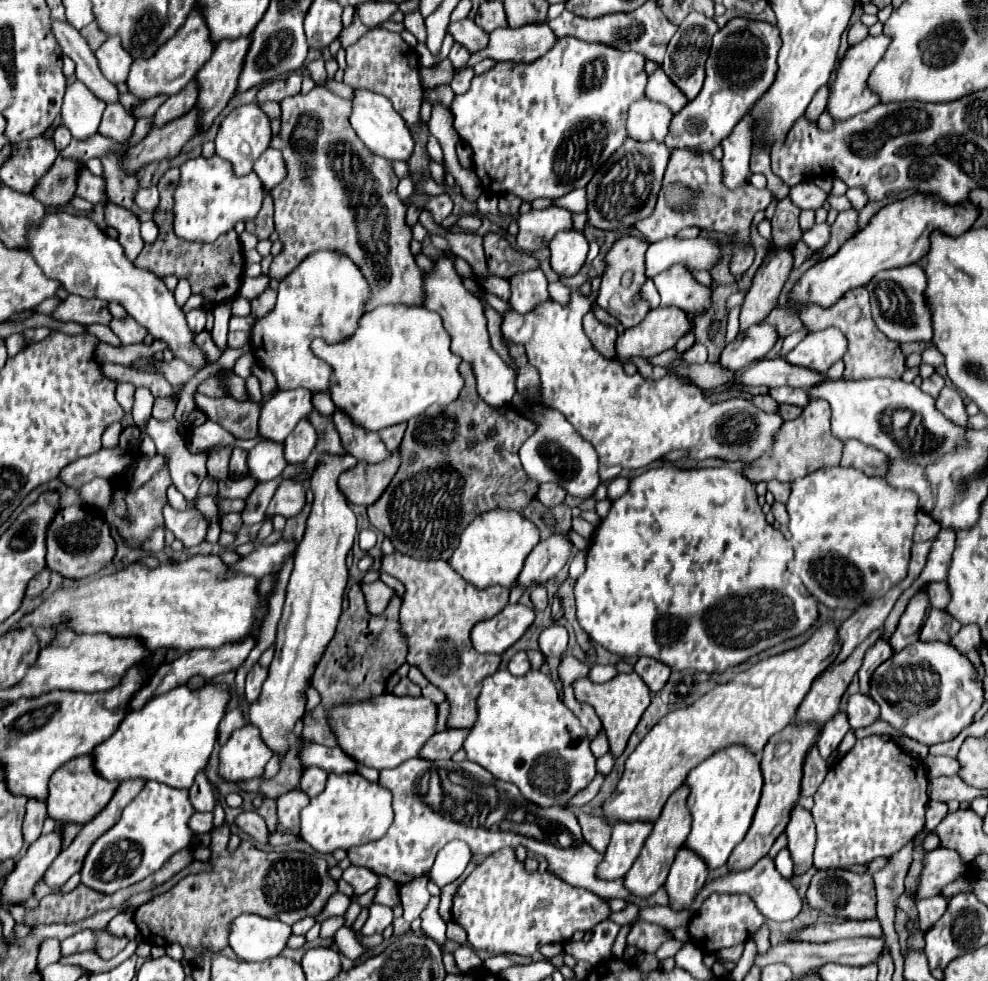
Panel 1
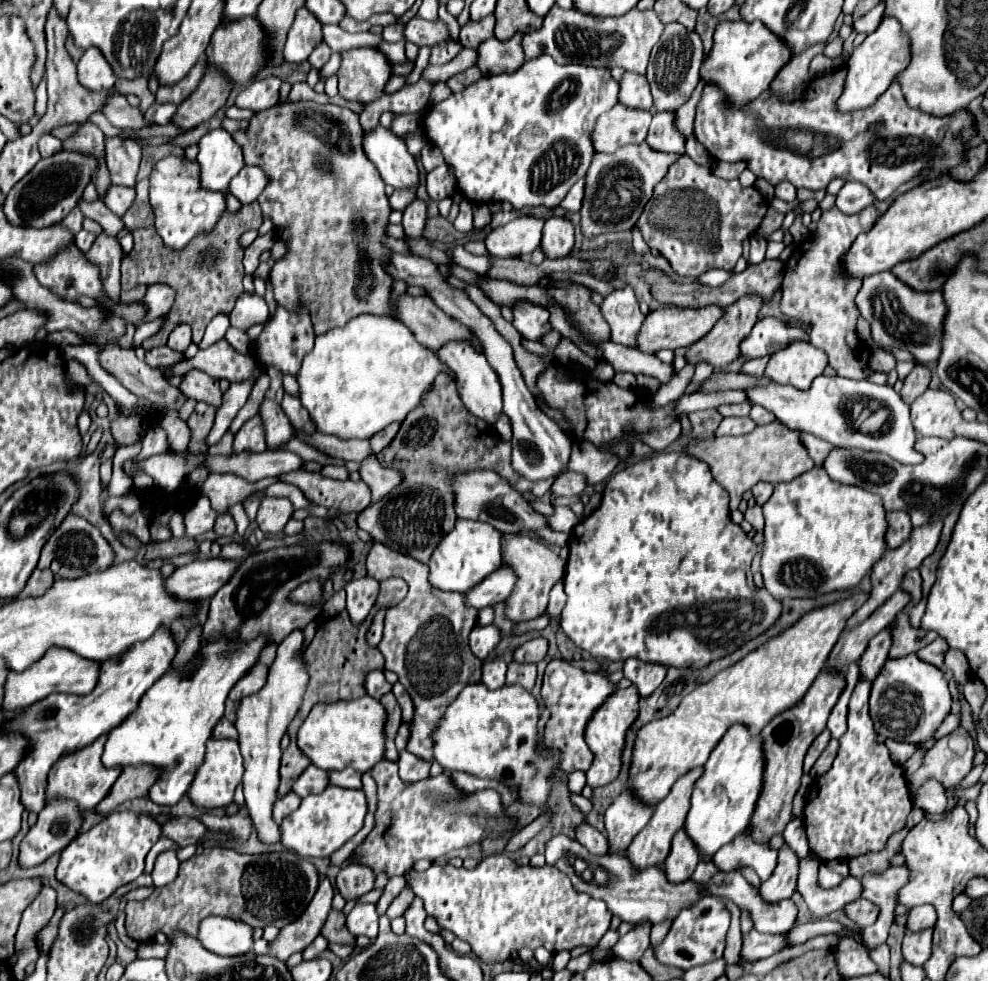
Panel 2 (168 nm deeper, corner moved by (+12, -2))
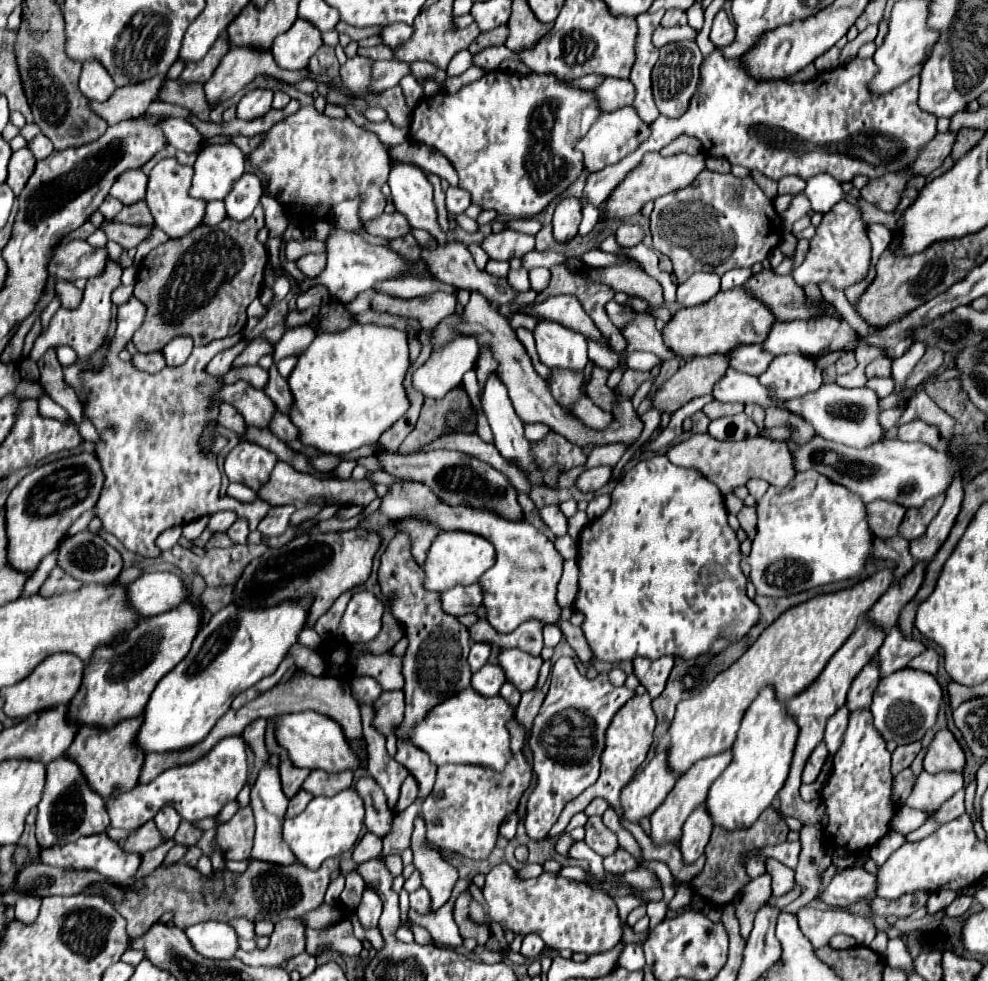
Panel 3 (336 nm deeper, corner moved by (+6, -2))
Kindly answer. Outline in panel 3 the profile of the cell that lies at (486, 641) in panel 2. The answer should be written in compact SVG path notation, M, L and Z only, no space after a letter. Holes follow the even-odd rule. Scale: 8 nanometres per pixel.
M472 643L472 649L470 649L470 655L468 655L468 665L470 665L470 671L476 673L486 661L488 661L488 655L490 655L490 647L486 643Z

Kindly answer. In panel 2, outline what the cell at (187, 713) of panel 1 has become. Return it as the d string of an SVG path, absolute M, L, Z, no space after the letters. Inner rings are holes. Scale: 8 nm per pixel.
M256 639L256 643L248 643L248 647L202 647L186 669L182 671L166 671L140 699L136 711L132 711L116 729L108 733L106 749L102 753L104 767L138 767L138 765L150 765L154 769L162 771L162 777L156 779L156 783L150 787L148 797L158 805L176 805L180 797L188 791L198 767L204 763L204 751L206 741L212 735L214 725L224 715L224 701L228 697L228 691L234 687L236 679L256 663L260 649L264 647L264 639Z

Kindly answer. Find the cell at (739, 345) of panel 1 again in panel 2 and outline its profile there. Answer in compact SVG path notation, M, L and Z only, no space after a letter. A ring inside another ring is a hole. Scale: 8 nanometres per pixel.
M766 317L760 319L752 333L740 343L740 355L744 359L756 359L756 357L764 357L764 355L772 355L778 349L786 347L792 341L804 339L808 341L808 335L804 329L798 327L788 327L784 321L774 319L774 317Z

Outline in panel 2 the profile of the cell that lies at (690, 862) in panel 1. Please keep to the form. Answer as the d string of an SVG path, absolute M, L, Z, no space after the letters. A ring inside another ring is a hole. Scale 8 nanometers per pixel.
M680 829L672 839L672 849L666 857L666 879L670 883L684 883L692 877L700 855L696 855L696 847L688 843L688 835Z

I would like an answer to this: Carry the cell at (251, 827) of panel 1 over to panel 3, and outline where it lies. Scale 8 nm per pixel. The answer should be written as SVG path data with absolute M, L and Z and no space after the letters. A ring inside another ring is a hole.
M154 821L150 823L144 823L138 831L130 833L126 839L120 839L118 845L124 849L124 851L134 851L134 853L144 853L144 851L150 851L154 847L158 847L162 843L162 837L160 837L160 831L156 829Z

